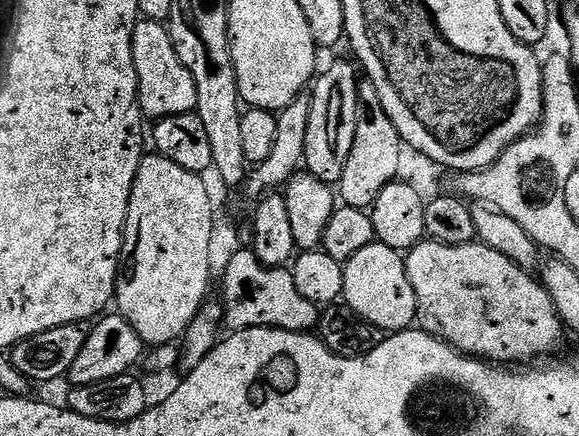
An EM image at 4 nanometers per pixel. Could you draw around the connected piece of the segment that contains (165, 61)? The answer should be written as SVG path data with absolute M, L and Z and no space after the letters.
M139 19L132 34L132 62L138 79L138 107L147 121L157 122L195 111L196 82L192 82L188 66L180 62L180 54L176 54L176 46L172 46L170 29L165 23Z

